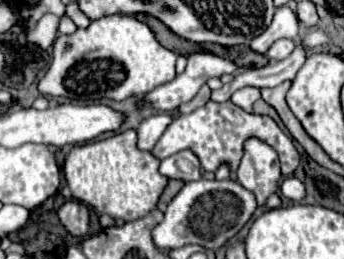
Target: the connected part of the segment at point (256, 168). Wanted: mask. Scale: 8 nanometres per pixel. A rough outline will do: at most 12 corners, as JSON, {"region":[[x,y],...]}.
{"region":[[246,138],[238,182],[258,204],[282,180],[278,154],[260,138]]}

